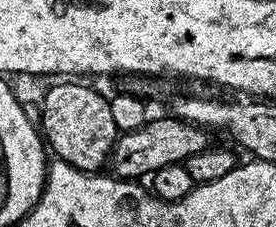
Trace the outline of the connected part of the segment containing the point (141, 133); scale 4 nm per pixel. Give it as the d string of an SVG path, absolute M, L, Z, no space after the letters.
M172 116L164 117L150 117L144 126L122 133L113 143L108 165L113 166L112 173L116 177L122 180L141 180L144 174L145 177L152 175L159 168L185 163L190 156L210 145L210 135L201 127Z

